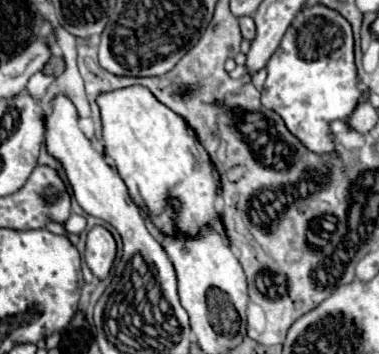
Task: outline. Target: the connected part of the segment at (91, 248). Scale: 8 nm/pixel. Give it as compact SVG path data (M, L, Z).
M93 227L87 235L85 261L91 273L99 279L105 279L111 271L111 265L117 255L117 245L113 235L105 227Z

